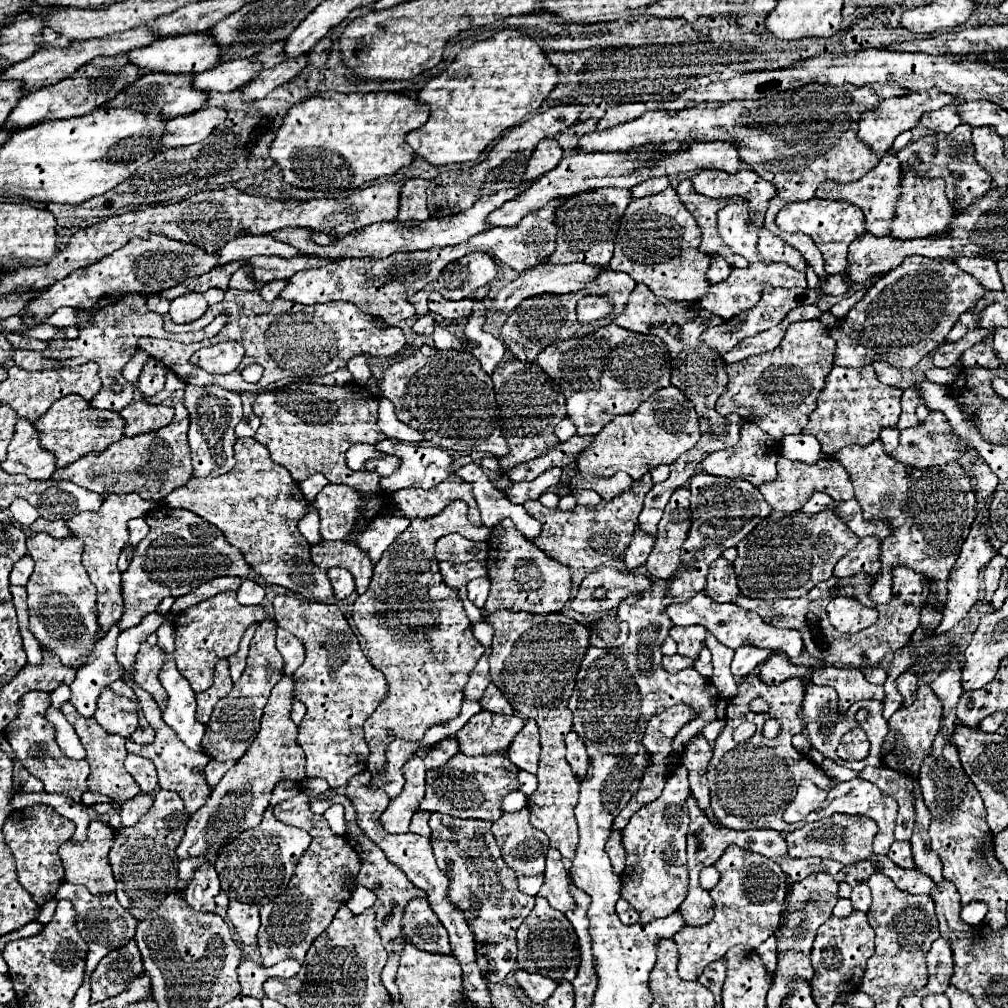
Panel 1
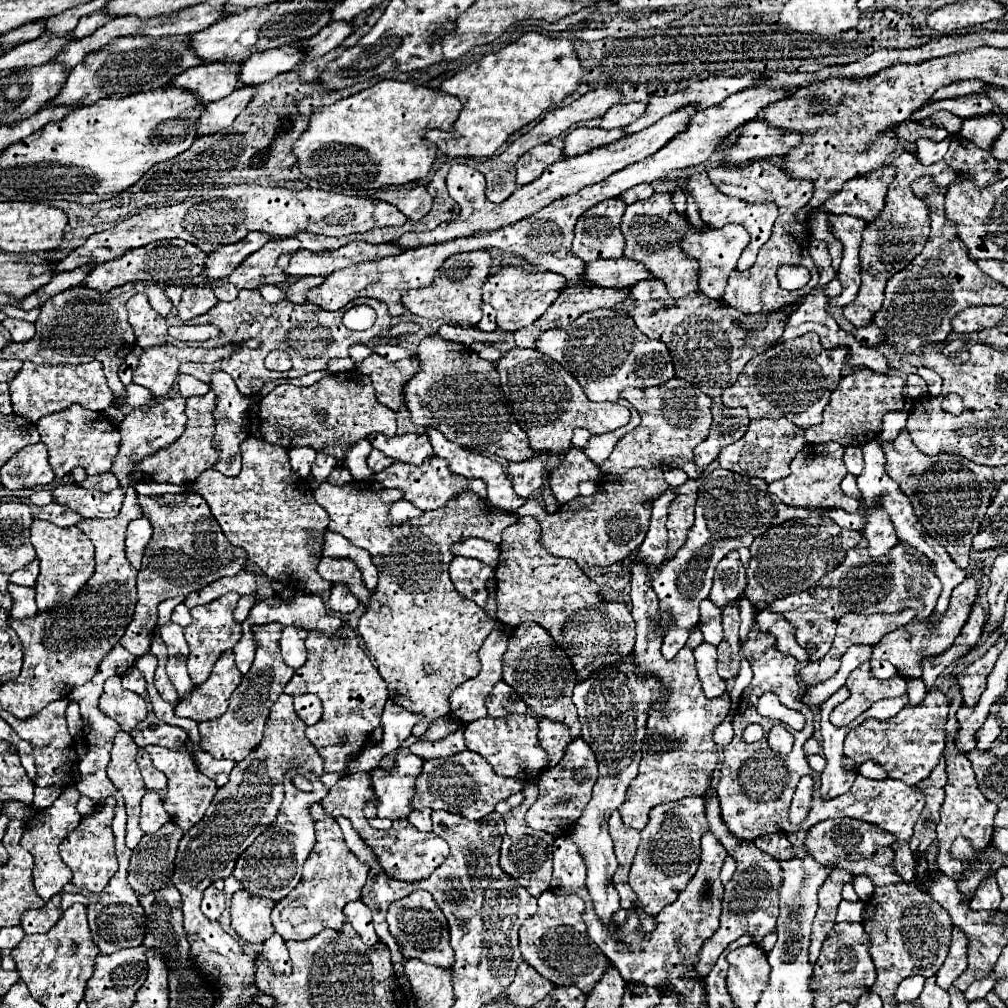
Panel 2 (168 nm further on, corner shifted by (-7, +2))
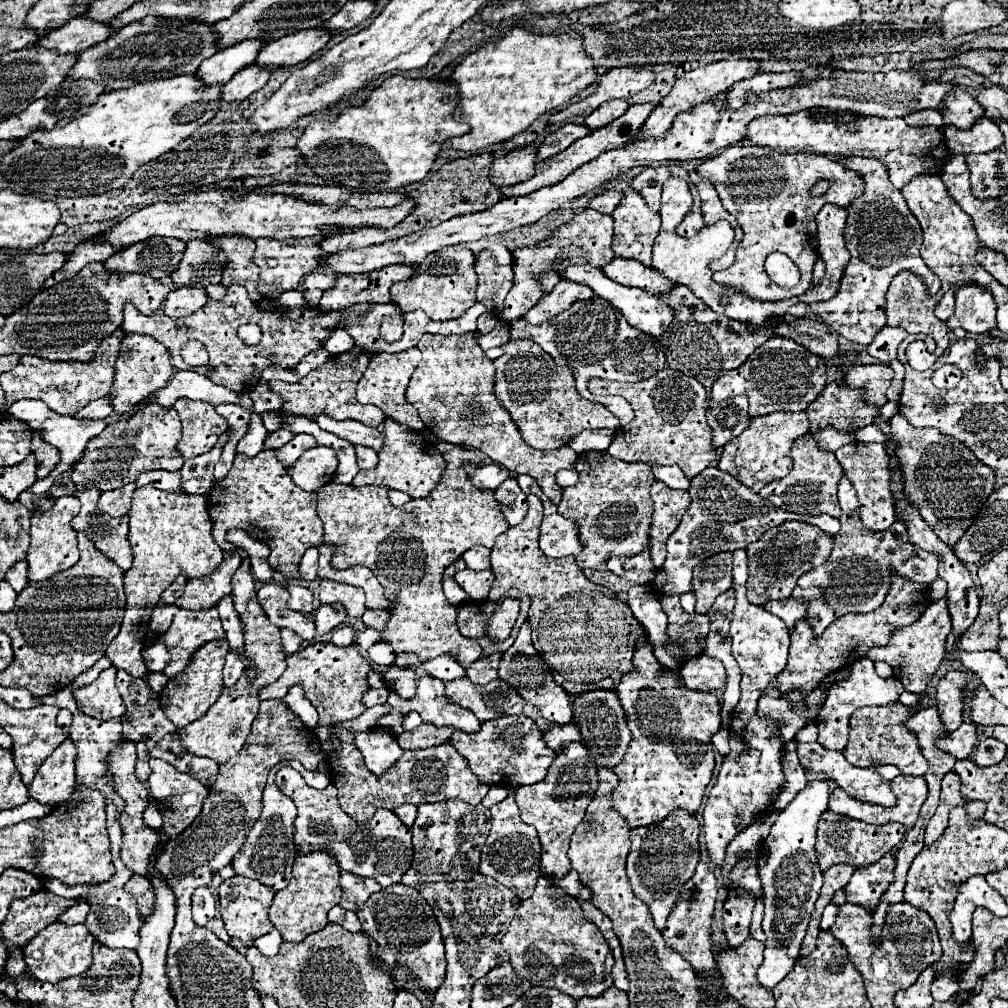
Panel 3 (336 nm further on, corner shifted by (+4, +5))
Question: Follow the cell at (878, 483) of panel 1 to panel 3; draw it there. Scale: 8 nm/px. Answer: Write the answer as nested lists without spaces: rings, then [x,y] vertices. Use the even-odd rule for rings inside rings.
[[[897,412],[891,418],[891,434],[897,442],[897,456],[905,478],[905,494],[919,508],[919,514],[933,532],[949,546],[965,534],[975,516],[995,490],[997,472],[975,458],[975,454],[957,438],[949,438],[933,428],[909,426],[909,420]]]

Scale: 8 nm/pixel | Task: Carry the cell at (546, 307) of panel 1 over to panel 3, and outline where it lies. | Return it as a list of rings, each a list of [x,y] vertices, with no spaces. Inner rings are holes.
[[[563,278],[549,294],[545,294],[537,302],[537,306],[533,306],[525,314],[525,320],[531,322],[531,324],[547,322],[547,320],[555,318],[557,314],[561,314],[563,310],[567,310],[573,302],[587,300],[591,296],[593,296],[593,290],[589,286],[583,286],[583,284],[577,284],[577,282],[569,282],[569,280]]]

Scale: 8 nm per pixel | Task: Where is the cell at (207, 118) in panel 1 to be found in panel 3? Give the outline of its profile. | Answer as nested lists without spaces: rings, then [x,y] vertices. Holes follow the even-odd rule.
[[[257,64],[245,66],[227,84],[223,84],[221,100],[223,102],[243,102],[253,92],[261,90],[269,82],[271,74],[273,74],[273,70],[261,70],[261,66],[257,66]]]

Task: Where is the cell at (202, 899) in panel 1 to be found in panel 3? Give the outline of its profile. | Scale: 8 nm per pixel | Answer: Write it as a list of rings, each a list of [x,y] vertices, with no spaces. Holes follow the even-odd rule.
[[[201,886],[193,892],[193,920],[197,926],[205,926],[217,912],[215,898],[207,886]]]

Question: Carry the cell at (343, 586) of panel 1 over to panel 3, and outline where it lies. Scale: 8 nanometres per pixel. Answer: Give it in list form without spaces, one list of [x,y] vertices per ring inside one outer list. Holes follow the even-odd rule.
[[[321,604],[319,610],[315,612],[315,624],[317,624],[317,634],[325,636],[331,630],[339,628],[345,622],[347,614],[341,604]]]

